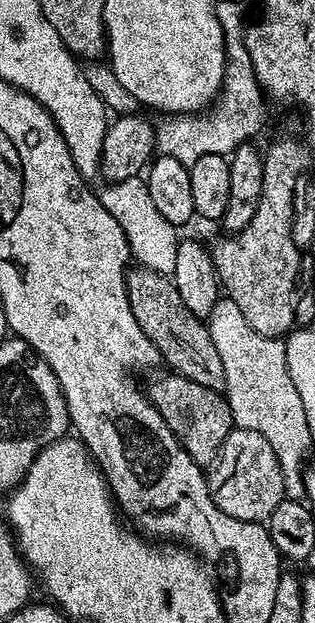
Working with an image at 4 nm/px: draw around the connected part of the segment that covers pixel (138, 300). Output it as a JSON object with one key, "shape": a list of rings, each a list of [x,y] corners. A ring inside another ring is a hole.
{"shape":[[[134,265],[126,273],[125,287],[131,312],[135,320],[139,320],[139,328],[143,328],[147,340],[151,340],[151,344],[155,344],[160,352],[162,363],[166,367],[169,365],[168,369],[172,373],[182,374],[187,380],[195,380],[195,384],[203,384],[203,388],[224,391],[223,360],[219,360],[219,352],[211,340],[209,327],[193,315],[187,304],[183,304],[172,277]]]}

